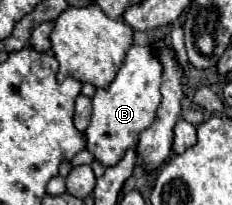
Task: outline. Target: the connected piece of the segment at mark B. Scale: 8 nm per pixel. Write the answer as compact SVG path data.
M133 44L127 52L127 60L119 68L115 80L109 84L107 90L99 88L93 96L93 114L91 124L85 132L87 150L95 154L99 162L105 166L113 166L121 160L127 148L135 146L139 132L149 128L155 120L155 112L161 102L161 60L157 60L157 50L147 44L139 46Z

